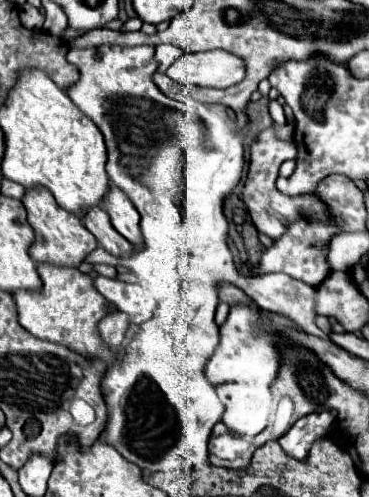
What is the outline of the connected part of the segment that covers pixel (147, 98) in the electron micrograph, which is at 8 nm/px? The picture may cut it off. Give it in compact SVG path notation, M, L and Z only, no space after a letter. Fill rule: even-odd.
M97 46L69 50L67 54L67 60L75 64L81 72L79 82L67 88L67 94L105 136L109 154L109 178L129 196L129 200L141 214L145 250L141 250L135 258L127 258L119 264L127 266L141 280L151 282L151 286L155 286L161 296L167 294L165 300L157 300L155 316L149 322L143 322L141 332L127 344L127 356L123 358L121 366L113 366L101 380L101 392L107 404L107 424L101 436L111 446L115 446L129 462L137 464L143 472L157 472L183 462L187 462L189 466L211 464L209 438L213 426L221 420L225 406L219 402L215 388L207 382L205 370L211 354L215 354L219 346L219 326L215 324L213 316L219 300L219 286L223 282L247 288L247 296L253 302L263 304L263 310L287 316L314 336L331 340L329 335L315 324L317 288L301 280L293 280L283 273L243 276L237 272L233 254L227 248L229 222L223 212L225 200L237 188L247 170L249 160L243 146L243 134L235 132L229 126L225 114L213 114L213 118L205 118L207 114L193 114L193 110L185 104L181 110L179 100L163 98L161 90L157 90L157 86L153 84L153 74L157 70L157 62L151 56L153 52L153 46ZM173 118L181 118L181 122L177 122L175 126Z

